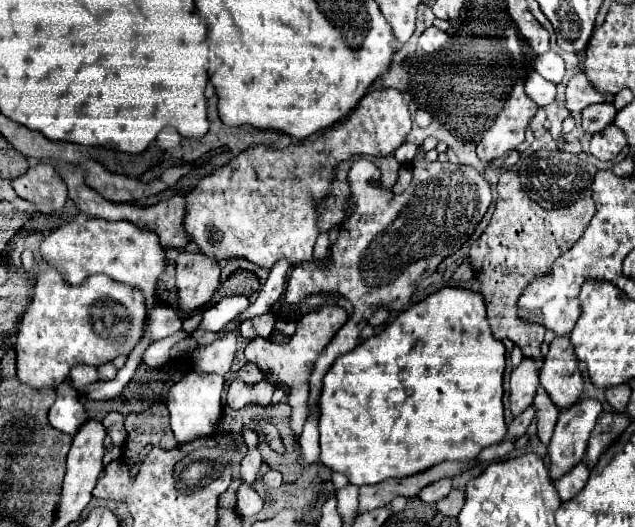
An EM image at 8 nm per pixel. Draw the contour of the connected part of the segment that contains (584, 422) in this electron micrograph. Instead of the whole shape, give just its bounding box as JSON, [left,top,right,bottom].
[547,399,603,479]

